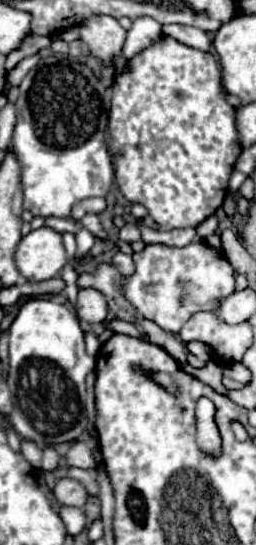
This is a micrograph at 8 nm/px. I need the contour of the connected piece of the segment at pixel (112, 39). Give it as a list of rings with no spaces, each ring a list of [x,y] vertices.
[[[90,16],[80,26],[80,40],[88,44],[90,52],[100,58],[104,64],[114,62],[118,70],[126,66],[126,60],[120,58],[120,50],[126,38],[126,30],[112,16]]]

